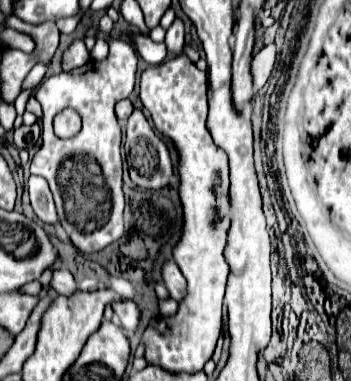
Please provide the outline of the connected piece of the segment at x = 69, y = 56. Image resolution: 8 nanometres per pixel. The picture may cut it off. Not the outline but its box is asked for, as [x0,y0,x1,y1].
[62,39,90,72]

